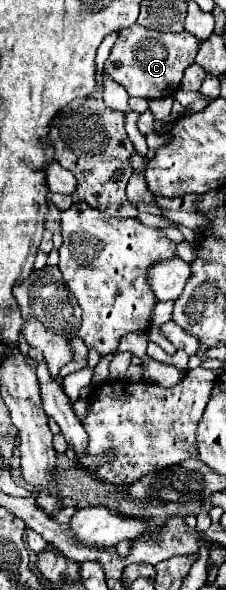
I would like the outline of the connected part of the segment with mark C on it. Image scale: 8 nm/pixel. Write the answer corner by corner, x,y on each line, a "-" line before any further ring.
140,24
124,28
112,46
112,52
104,64
108,76
122,84
130,96
142,98
166,98
174,96
180,88
184,70
194,62
196,52
200,48
200,40
196,44
196,36
190,32
154,32

